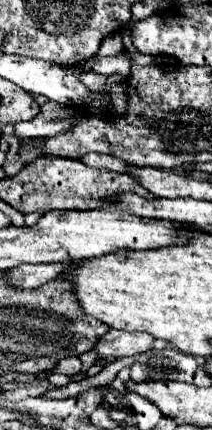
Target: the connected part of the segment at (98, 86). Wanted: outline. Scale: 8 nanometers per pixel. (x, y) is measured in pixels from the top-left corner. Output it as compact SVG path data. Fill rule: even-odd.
M95 72L79 74L79 80L91 90L91 92L103 92L105 90L105 76L99 76Z

